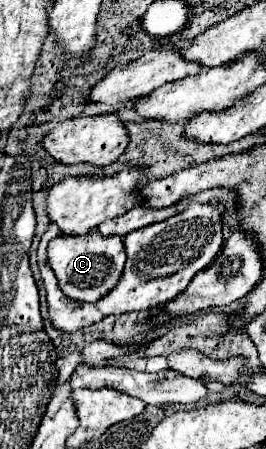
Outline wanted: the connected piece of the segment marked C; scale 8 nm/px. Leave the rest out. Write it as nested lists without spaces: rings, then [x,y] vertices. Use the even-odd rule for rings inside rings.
[[[93,228],[83,236],[59,236],[51,240],[47,246],[47,258],[57,276],[59,288],[69,298],[79,302],[97,302],[119,282],[127,254],[121,236],[101,236],[101,232]]]

